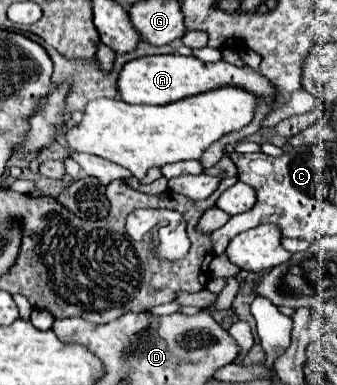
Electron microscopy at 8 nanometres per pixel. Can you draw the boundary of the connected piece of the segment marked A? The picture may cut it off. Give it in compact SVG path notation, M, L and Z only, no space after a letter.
M178 53L134 59L124 65L118 79L118 91L122 99L126 103L144 103L144 105L168 105L184 97L192 97L192 95L206 93L220 87L240 87L244 91L250 91L260 103L266 103L266 105L272 105L276 101L274 97L280 93L266 77L258 75L258 71L250 69L248 65L234 67L224 61L202 63L196 57L182 57Z

